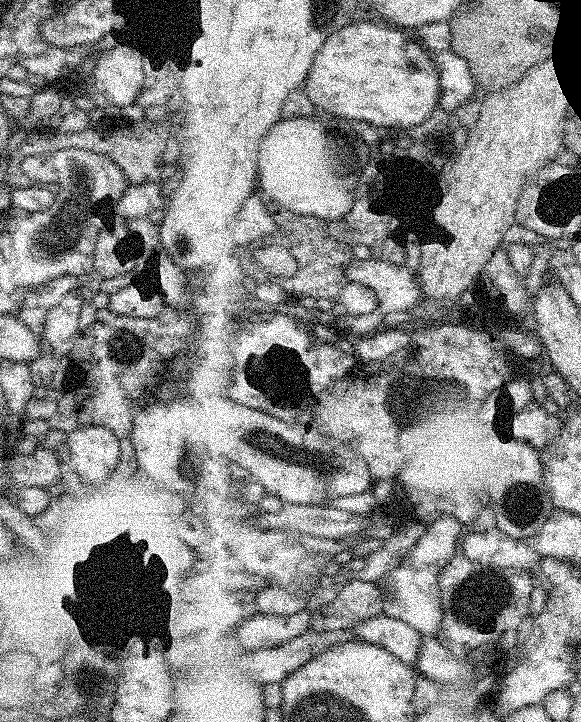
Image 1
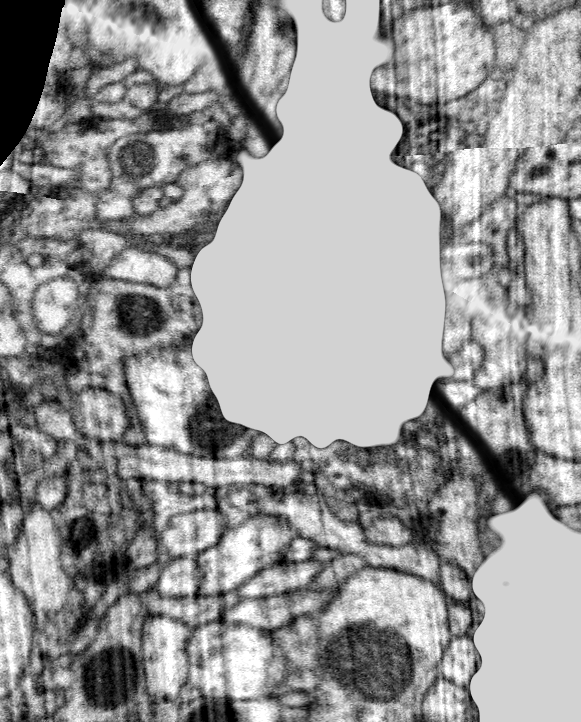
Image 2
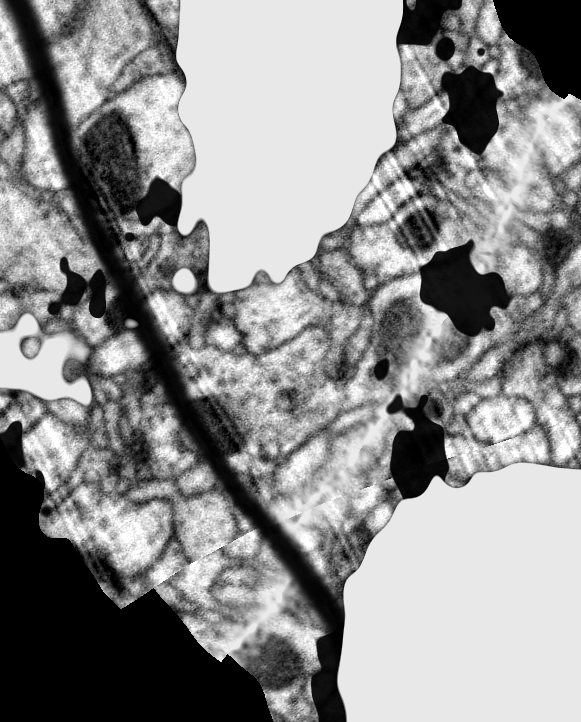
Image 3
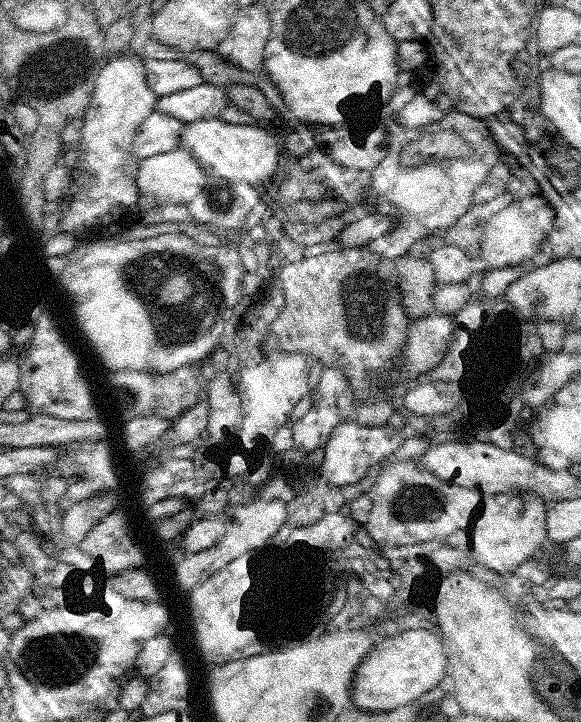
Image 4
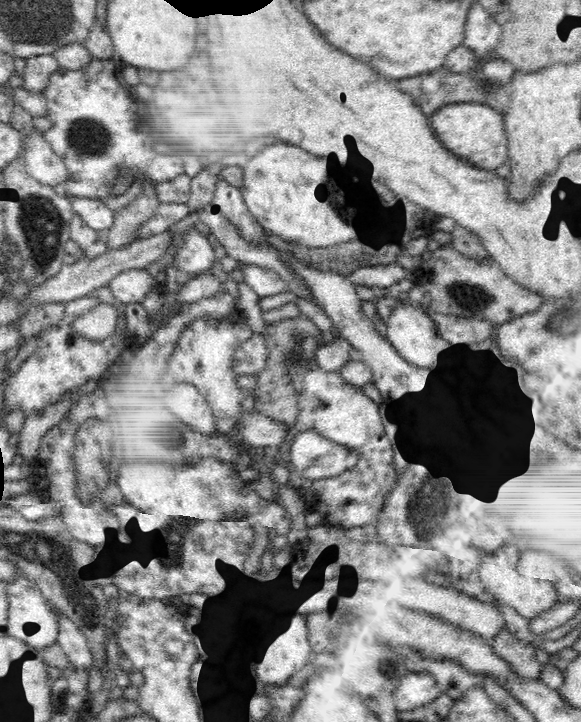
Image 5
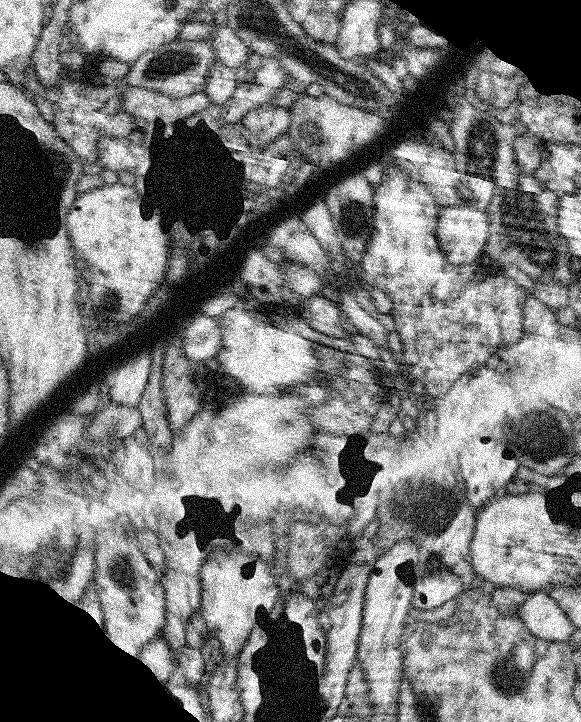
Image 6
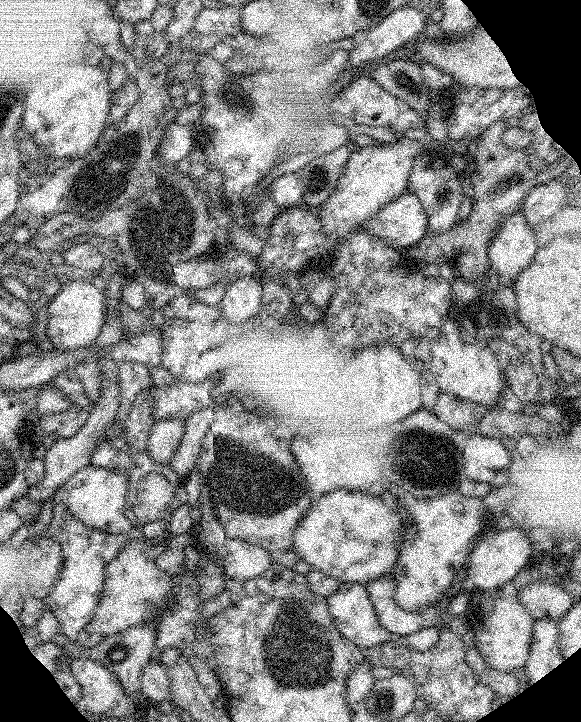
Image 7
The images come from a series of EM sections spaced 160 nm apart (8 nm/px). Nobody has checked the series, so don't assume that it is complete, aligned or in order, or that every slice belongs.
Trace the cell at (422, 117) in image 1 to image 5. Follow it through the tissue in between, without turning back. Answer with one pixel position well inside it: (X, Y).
(475, 132)

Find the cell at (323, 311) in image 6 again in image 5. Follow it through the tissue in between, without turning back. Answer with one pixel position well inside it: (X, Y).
(254, 431)

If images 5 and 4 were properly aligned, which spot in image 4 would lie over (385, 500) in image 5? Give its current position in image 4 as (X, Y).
(314, 299)

